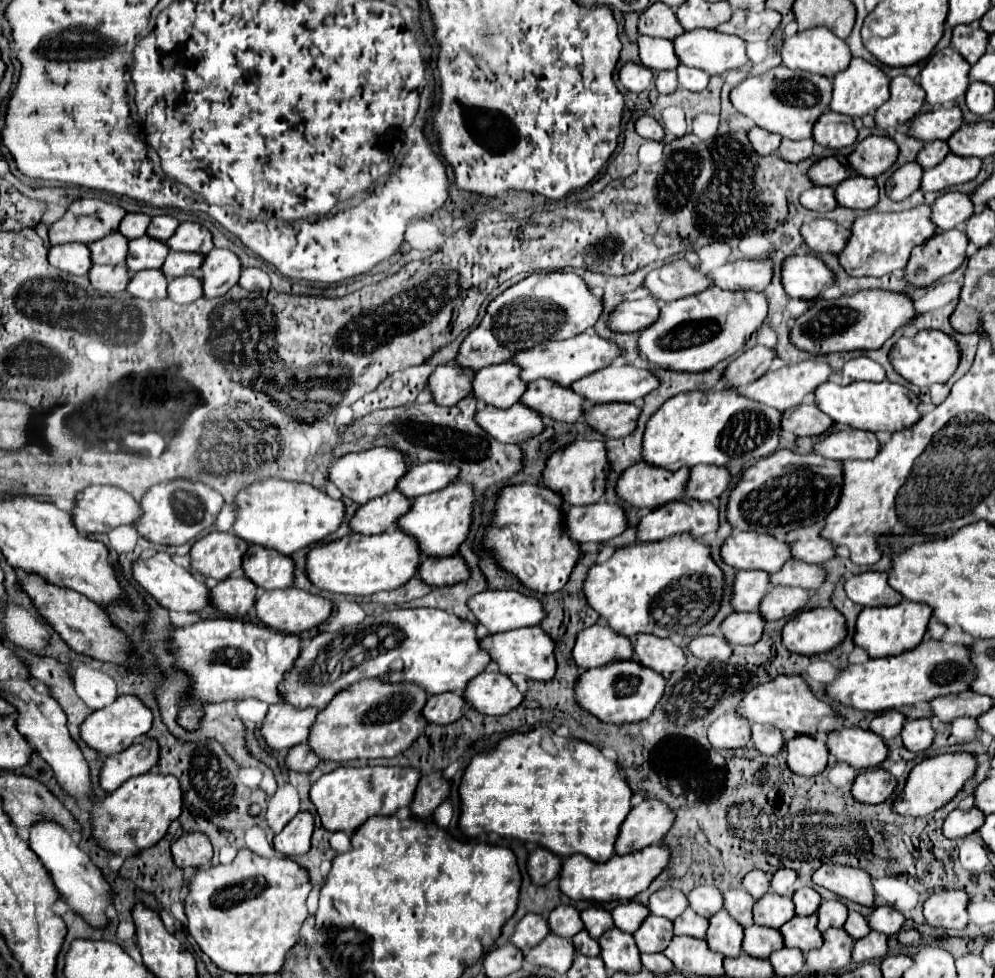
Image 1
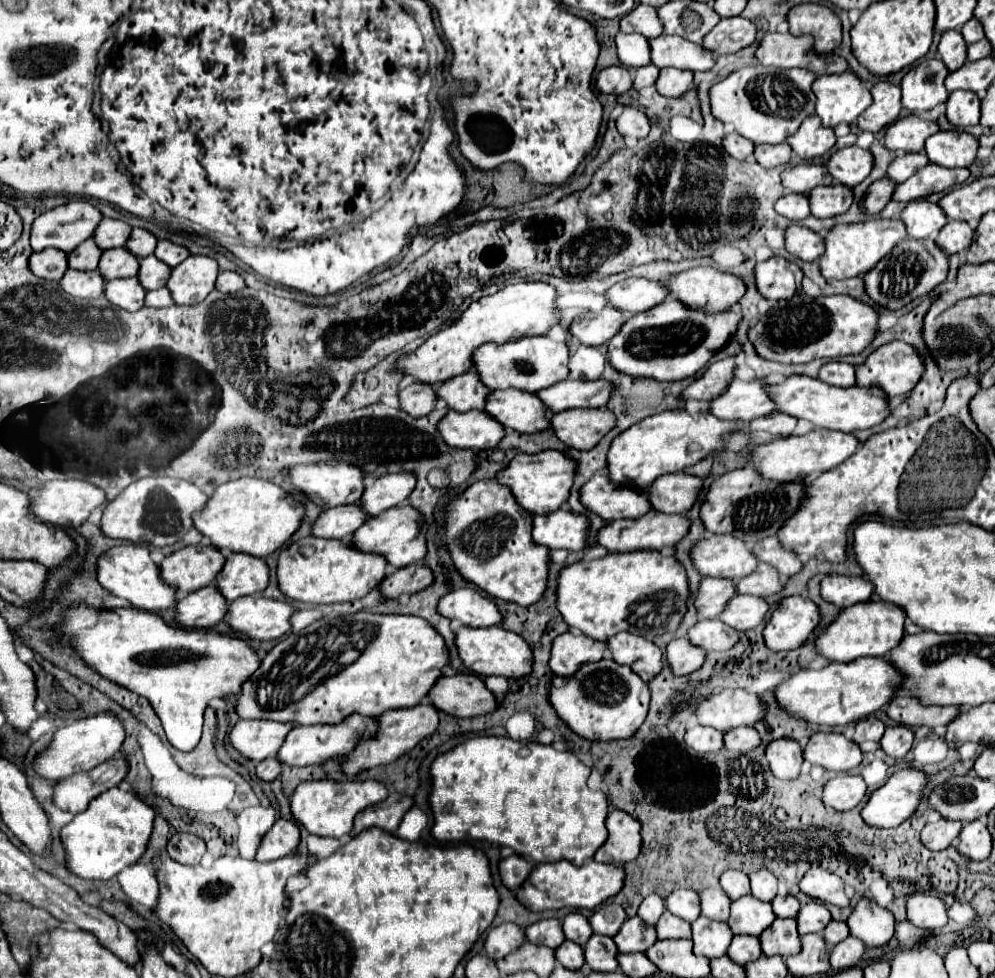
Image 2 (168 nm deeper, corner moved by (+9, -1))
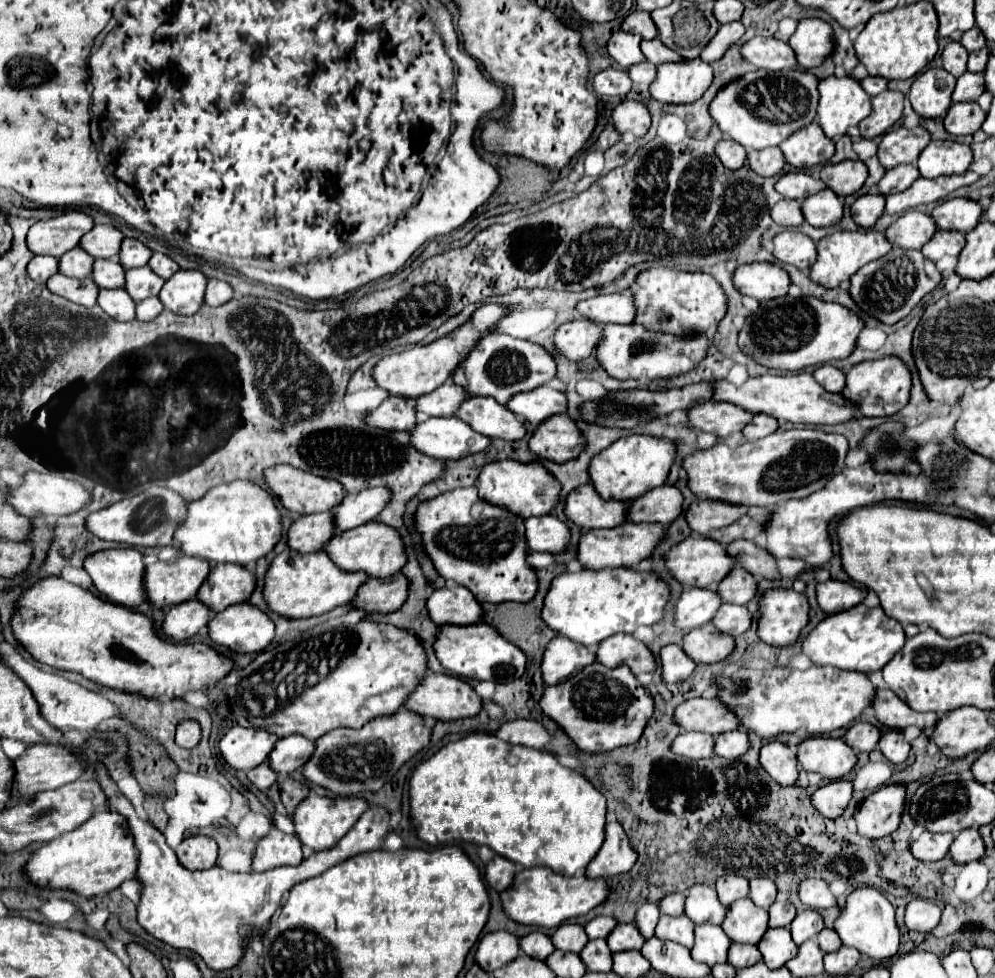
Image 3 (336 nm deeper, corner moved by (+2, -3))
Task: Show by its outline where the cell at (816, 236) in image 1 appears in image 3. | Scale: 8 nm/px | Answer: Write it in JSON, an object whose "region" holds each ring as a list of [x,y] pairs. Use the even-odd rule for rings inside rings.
{"region":[[[784,229],[774,237],[774,255],[800,271],[808,271],[816,263],[816,245],[808,235],[796,229]]]}

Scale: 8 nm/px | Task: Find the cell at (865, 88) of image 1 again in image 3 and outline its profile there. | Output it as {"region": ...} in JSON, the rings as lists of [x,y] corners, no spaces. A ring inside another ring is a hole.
{"region":[[[848,75],[822,79],[818,91],[818,123],[830,139],[844,135],[850,125],[858,125],[872,111],[872,97]]]}

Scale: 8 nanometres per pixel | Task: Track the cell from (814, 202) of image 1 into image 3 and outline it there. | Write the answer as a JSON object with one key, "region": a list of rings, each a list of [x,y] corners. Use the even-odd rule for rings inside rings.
{"region":[[[782,199],[772,209],[772,219],[782,227],[798,227],[804,223],[804,215],[800,213],[800,201]]]}

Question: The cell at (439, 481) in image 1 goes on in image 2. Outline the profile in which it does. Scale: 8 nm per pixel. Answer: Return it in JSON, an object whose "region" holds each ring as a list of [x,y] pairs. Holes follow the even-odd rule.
{"region":[[[409,473],[385,475],[373,479],[365,485],[359,499],[359,507],[369,517],[375,517],[385,509],[403,505],[403,501],[409,497],[409,491],[413,491],[413,487],[415,487],[415,479]]]}

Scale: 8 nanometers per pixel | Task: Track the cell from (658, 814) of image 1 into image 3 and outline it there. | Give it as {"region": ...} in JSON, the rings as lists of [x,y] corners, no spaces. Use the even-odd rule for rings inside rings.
{"region":[[[618,821],[606,825],[606,839],[594,861],[588,865],[588,877],[614,877],[632,869],[638,861],[636,849],[632,849],[624,827]]]}

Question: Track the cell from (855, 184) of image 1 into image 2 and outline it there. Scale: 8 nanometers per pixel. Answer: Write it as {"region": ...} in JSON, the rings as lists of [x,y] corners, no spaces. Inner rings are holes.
{"region":[[[829,185],[829,187],[815,187],[809,191],[809,207],[811,215],[817,219],[829,219],[845,213],[853,203],[853,193],[849,187]]]}

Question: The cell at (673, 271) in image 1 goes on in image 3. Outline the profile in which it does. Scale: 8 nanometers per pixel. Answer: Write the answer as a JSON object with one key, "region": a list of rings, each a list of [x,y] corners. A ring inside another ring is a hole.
{"region":[[[598,295],[594,299],[580,301],[576,305],[588,319],[596,323],[632,323],[636,317],[634,297],[632,295]]]}

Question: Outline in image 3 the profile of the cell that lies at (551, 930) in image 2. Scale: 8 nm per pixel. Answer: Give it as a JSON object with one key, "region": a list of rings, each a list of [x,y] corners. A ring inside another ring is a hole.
{"region":[[[534,931],[520,939],[520,949],[534,959],[546,959],[556,947],[552,945],[552,939],[548,935],[544,935],[542,931]]]}

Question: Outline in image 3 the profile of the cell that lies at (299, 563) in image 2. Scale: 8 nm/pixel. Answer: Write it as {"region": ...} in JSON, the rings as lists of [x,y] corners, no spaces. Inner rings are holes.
{"region":[[[284,549],[272,561],[266,573],[264,599],[274,613],[280,613],[284,617],[312,617],[354,601],[360,585],[364,585],[368,579],[370,577],[366,573],[344,573],[342,569],[336,569],[324,549],[316,553],[292,553],[292,549]]]}

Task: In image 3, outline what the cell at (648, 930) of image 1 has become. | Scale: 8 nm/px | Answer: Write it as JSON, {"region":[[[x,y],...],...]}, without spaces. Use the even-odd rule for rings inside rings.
{"region":[[[634,923],[628,925],[618,925],[610,935],[608,935],[608,947],[612,949],[612,953],[618,951],[640,951],[644,945],[644,935],[636,929]]]}

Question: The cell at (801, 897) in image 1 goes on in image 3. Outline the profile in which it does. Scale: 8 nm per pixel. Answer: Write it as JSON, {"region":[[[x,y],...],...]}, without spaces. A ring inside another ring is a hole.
{"region":[[[776,901],[770,909],[770,927],[788,927],[796,917],[796,907],[790,901]]]}

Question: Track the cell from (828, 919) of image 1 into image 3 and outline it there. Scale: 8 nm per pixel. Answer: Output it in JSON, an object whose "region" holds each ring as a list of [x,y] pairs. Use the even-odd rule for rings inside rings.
{"region":[[[812,909],[798,913],[790,925],[790,931],[792,931],[796,945],[802,945],[806,939],[816,937],[822,929],[824,929],[824,919],[818,911],[812,911]]]}

